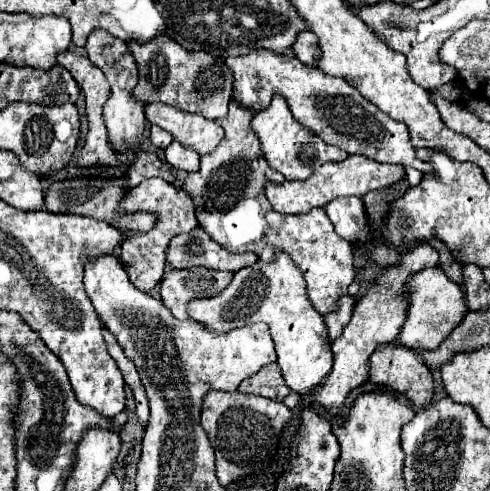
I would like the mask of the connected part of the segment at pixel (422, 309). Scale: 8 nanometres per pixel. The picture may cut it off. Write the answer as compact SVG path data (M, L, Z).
M428 268L418 272L406 284L406 292L410 292L408 294L410 306L408 306L408 318L400 332L400 344L414 350L434 350L444 338L450 336L450 332L464 320L468 312L462 286L452 282L440 268Z

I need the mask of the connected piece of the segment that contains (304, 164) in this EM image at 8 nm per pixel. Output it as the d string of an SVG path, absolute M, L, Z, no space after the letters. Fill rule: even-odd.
M274 96L270 106L260 110L252 118L252 130L260 138L268 164L272 168L280 170L286 180L304 180L310 176L312 170L320 168L322 164L340 162L340 160L348 158L348 154L344 150L338 150L336 146L328 146L324 140L320 140L320 136L316 136L308 128L300 126L300 122L294 120L294 116L282 96Z

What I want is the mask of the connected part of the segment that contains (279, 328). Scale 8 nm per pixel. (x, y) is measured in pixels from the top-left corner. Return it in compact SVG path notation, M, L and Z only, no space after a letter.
M276 252L274 262L258 260L238 270L232 284L228 284L220 296L188 302L188 318L204 324L210 332L230 332L232 328L252 322L268 324L286 386L298 394L308 394L332 370L332 352L326 344L324 318L308 302L302 272L284 252Z

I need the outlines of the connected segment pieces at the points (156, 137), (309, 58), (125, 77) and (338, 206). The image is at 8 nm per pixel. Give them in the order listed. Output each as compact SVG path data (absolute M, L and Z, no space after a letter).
M152 126L152 130L150 130L150 140L152 140L154 146L166 148L166 146L172 142L172 136L170 136L166 130L162 130L162 128L158 128L158 126Z
M304 30L300 32L300 36L296 38L296 44L292 46L296 52L296 58L304 64L312 64L316 66L316 60L320 60L320 48L318 48L318 40L312 32Z
M94 30L86 40L86 54L94 66L98 66L106 80L110 82L110 98L104 104L104 122L108 128L108 142L124 152L126 148L136 148L140 144L142 132L144 132L144 104L132 96L132 88L138 84L138 68L136 60L128 50L128 44L110 36L106 30Z
M350 196L350 198L338 198L330 200L330 204L324 206L330 222L334 224L336 232L350 240L350 242L368 242L368 220L364 212L364 204L360 198Z

